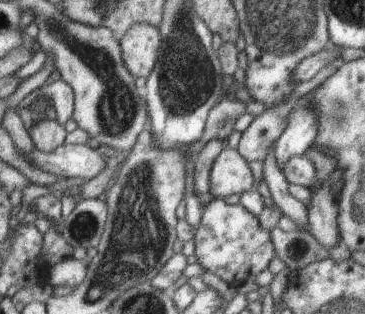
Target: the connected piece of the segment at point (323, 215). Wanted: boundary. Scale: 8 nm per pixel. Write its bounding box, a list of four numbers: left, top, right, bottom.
[307,185,337,249]

